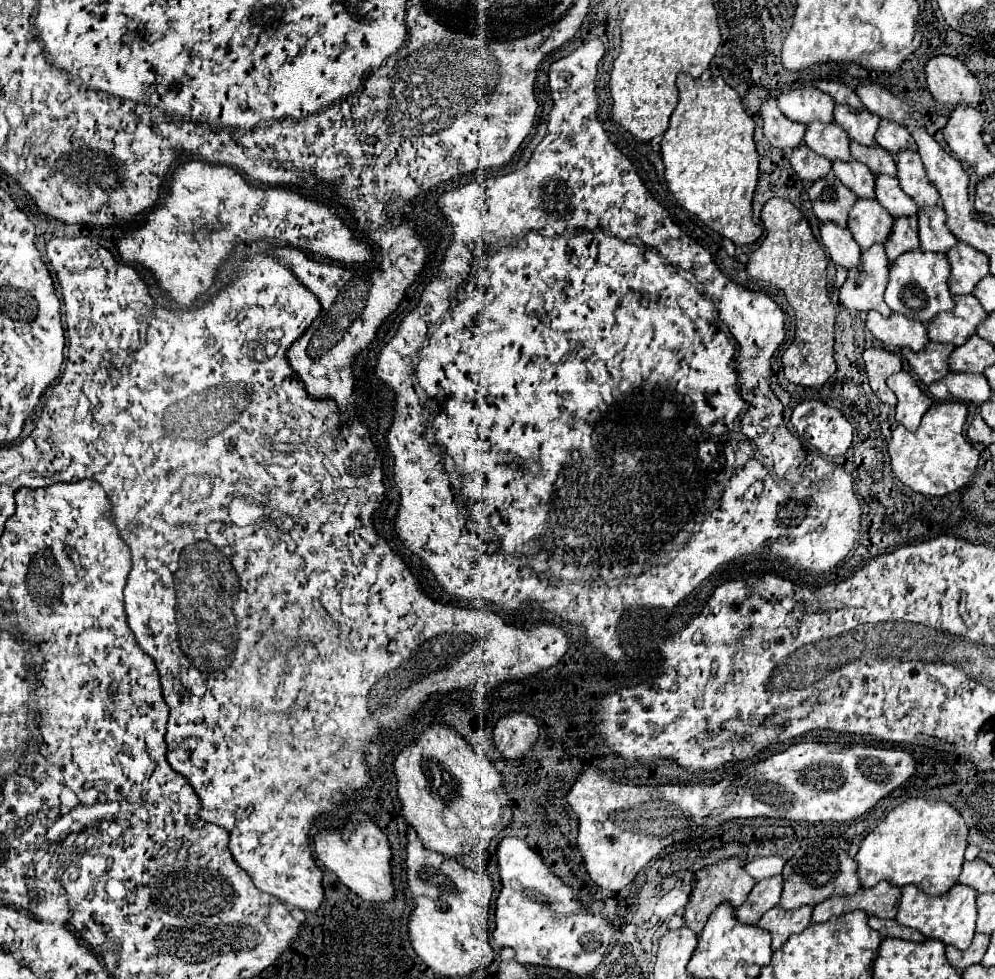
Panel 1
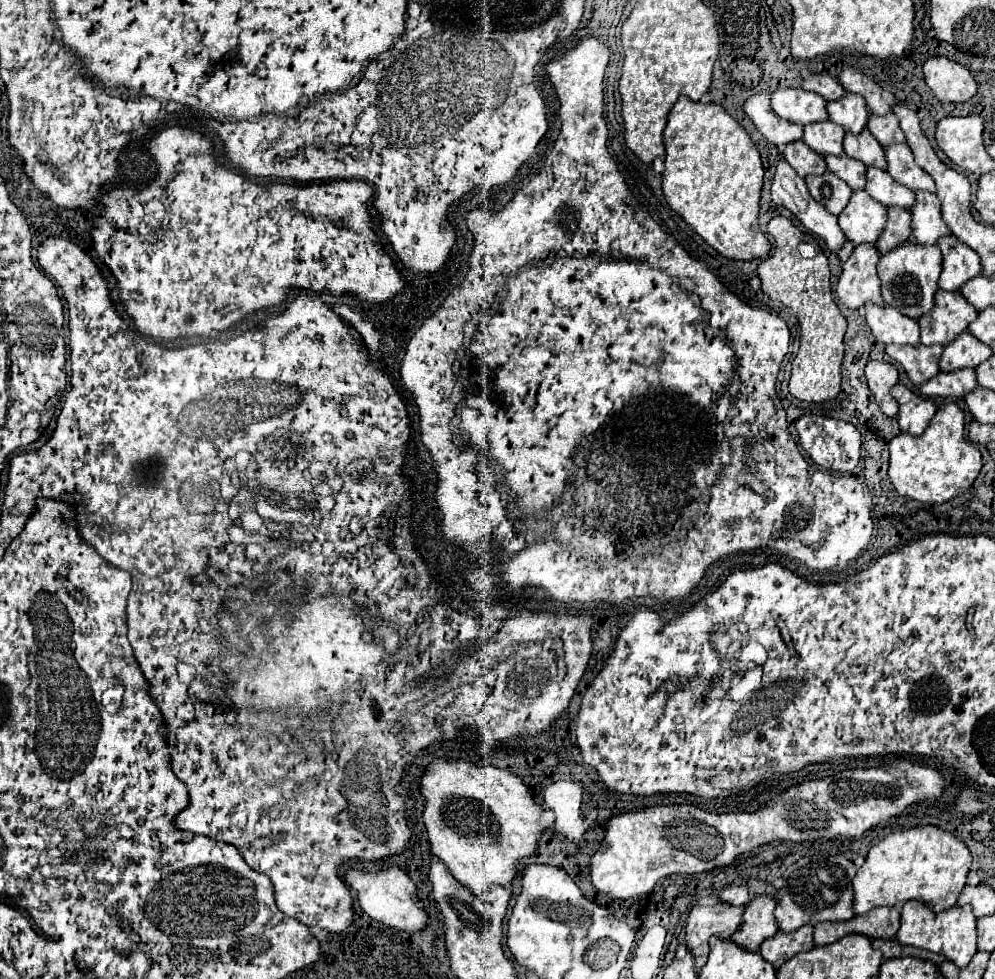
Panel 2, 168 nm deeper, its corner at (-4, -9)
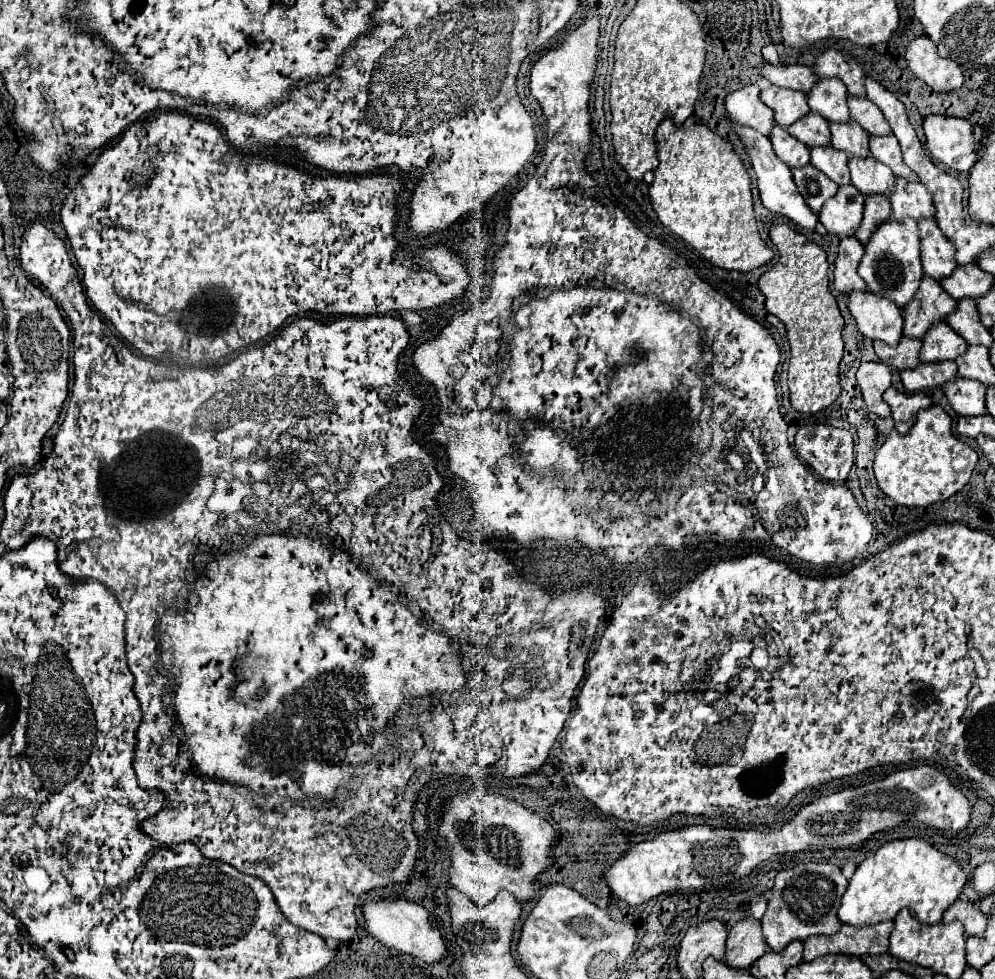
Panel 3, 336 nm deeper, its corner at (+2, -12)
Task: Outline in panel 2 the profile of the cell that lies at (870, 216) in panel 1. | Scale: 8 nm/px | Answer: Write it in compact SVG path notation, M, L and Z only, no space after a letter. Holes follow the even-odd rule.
M853 192L845 212L837 218L841 230L853 246L859 244L875 244L885 230L887 224L887 208L877 200L871 200L867 192Z

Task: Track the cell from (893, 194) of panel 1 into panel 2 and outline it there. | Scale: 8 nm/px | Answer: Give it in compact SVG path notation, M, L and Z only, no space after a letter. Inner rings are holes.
M867 168L867 170L869 172L867 172L865 190L871 194L871 198L875 198L887 208L899 206L899 208L911 210L915 206L915 192L907 192L907 188L903 188L901 184L895 184L889 172L879 170L879 168Z

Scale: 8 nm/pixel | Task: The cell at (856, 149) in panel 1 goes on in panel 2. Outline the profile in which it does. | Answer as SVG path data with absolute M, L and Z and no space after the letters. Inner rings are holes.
M865 130L863 134L855 136L851 132L847 132L845 140L843 140L843 148L845 154L861 160L865 166L873 166L873 168L881 168L887 170L887 158L885 158L885 150L883 146L875 140L875 136L871 136L869 130Z

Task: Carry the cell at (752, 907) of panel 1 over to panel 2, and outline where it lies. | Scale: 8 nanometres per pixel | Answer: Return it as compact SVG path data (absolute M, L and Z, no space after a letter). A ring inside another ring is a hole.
M761 894L753 902L747 904L747 910L743 914L743 924L739 930L731 936L731 940L739 946L745 946L747 950L757 950L763 938L773 936L779 926L773 916L777 908L777 902L771 894Z

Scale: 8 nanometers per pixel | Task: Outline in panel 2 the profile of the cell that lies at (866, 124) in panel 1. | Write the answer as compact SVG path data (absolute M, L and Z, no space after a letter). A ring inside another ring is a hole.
M847 92L847 96L843 100L829 102L827 112L829 112L831 122L843 126L845 130L849 130L853 134L861 134L867 128L869 110L867 110L863 96L855 96L855 94Z

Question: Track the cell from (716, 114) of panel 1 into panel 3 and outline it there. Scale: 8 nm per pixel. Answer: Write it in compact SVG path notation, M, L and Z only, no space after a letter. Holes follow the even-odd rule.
M665 119L655 133L657 139L657 155L659 167L653 171L655 179L649 185L649 199L653 211L657 213L659 221L679 235L685 243L689 243L695 251L699 251L711 265L727 269L727 271L741 271L749 273L761 265L771 263L775 253L767 247L757 231L757 221L753 213L751 201L751 179L745 171L739 155L733 151L731 143L715 135L705 125L691 125L691 127L675 127L673 119Z

